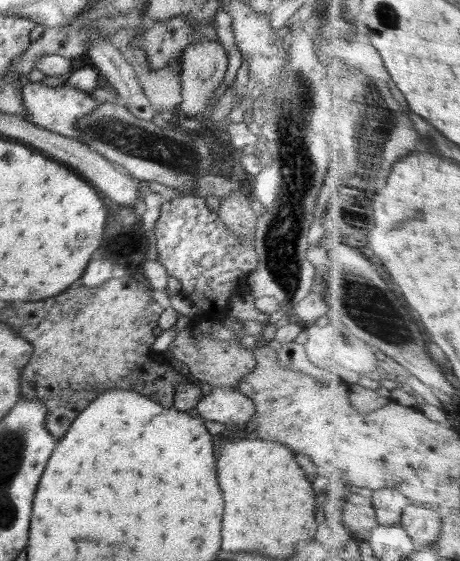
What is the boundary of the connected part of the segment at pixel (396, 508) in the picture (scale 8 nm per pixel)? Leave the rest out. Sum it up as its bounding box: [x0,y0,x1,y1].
[370,488,413,527]

